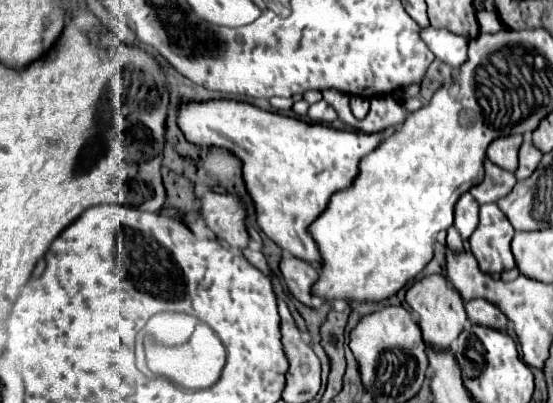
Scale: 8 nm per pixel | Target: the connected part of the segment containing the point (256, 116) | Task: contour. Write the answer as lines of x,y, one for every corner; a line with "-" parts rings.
207,101
207,103
187,103
181,105
177,123
185,137
197,145
217,145
235,153
243,163
243,177
249,195
255,201
257,223
269,239
273,239
289,255
303,259
315,267
321,267
321,255
317,253
317,243
309,235
309,225
325,211
333,193
345,191
353,185
359,173
359,161
379,147
383,133
363,133
363,131
339,131
319,123
305,123
279,113
261,111
247,103
237,101

